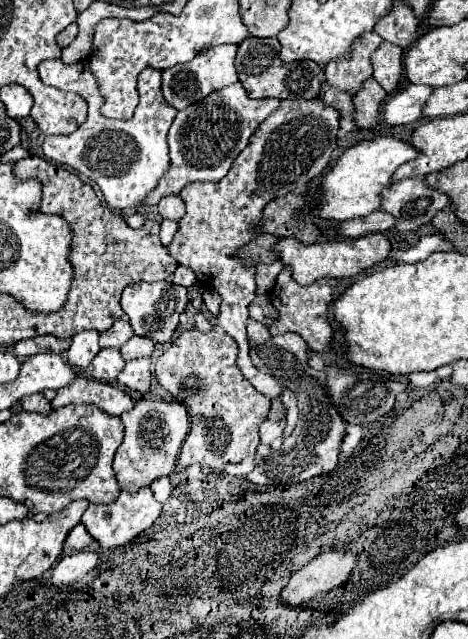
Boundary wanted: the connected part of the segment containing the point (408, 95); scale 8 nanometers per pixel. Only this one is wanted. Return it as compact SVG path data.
M407 85L399 93L385 99L383 119L389 125L407 125L423 117L423 107L433 93L431 87L425 85Z

